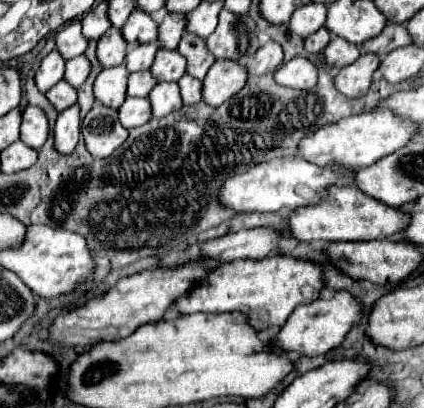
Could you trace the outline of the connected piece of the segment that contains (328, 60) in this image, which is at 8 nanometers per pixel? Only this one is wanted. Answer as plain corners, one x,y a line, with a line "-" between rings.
334,36
324,50
324,64
330,68
344,68
352,64
358,56
360,56
360,50
354,44

